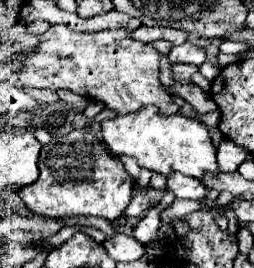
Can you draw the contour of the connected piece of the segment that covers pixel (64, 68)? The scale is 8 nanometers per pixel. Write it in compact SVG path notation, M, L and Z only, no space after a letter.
M57 24L39 38L37 52L23 62L19 80L25 88L71 90L87 100L103 102L117 114L137 112L153 104L161 114L169 116L179 112L179 106L159 80L159 58L161 54L151 44L135 40L127 30L73 32L66 25Z

